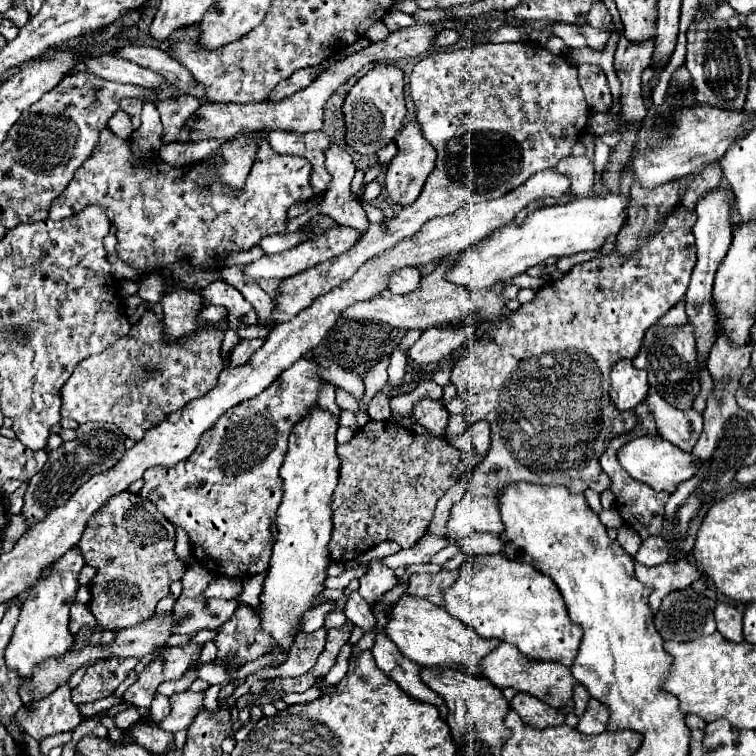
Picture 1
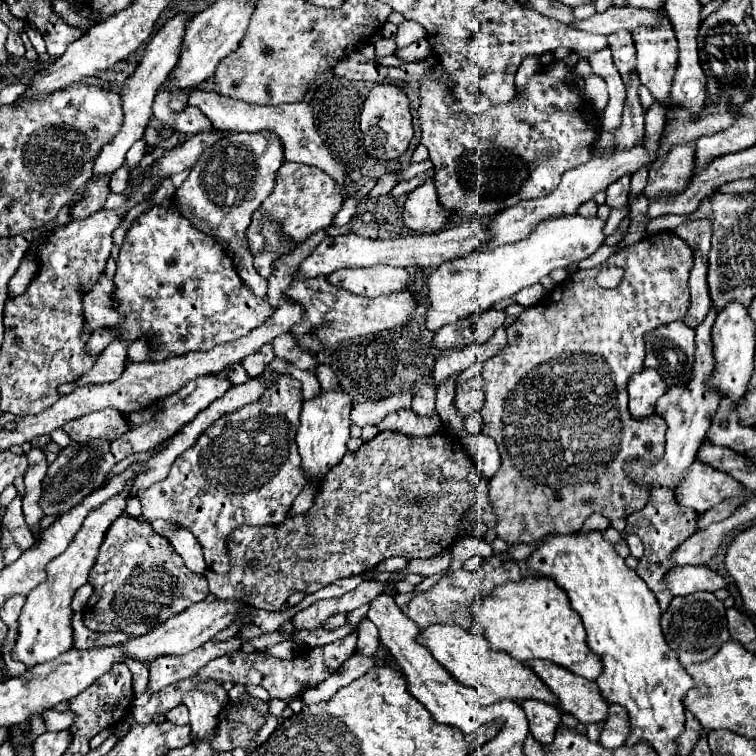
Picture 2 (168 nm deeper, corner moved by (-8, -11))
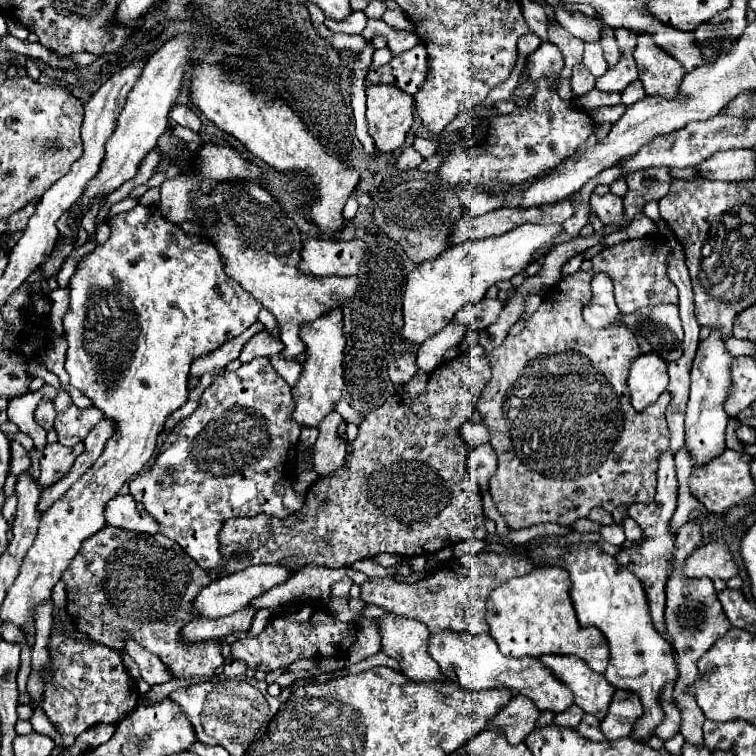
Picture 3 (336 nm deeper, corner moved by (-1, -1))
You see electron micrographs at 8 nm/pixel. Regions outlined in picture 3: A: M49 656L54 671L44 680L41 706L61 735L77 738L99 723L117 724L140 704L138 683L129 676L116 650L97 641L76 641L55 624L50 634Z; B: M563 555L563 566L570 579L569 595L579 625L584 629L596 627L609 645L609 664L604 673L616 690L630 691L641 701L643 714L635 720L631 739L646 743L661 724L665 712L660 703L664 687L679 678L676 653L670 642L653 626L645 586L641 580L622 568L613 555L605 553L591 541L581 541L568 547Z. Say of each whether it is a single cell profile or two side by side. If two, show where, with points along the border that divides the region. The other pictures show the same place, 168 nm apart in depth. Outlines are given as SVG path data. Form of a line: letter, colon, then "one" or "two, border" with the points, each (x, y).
A: one
B: one

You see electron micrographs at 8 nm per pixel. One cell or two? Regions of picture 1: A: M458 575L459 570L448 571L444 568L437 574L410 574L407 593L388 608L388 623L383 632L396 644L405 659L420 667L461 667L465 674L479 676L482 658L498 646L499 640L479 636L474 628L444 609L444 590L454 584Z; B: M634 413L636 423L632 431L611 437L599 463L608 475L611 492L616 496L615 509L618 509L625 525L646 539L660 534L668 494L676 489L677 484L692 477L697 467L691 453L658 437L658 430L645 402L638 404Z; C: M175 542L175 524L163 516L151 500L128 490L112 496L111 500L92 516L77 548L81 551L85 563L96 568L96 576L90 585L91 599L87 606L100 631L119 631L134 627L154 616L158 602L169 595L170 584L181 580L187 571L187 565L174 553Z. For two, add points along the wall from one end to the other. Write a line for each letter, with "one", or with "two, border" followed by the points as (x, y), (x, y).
A: two, border (407, 593), (425, 597), (435, 605), (442, 607)
B: two, border (657, 436), (646, 433), (631, 439), (616, 451), (616, 459), (631, 477), (667, 494)
C: one

